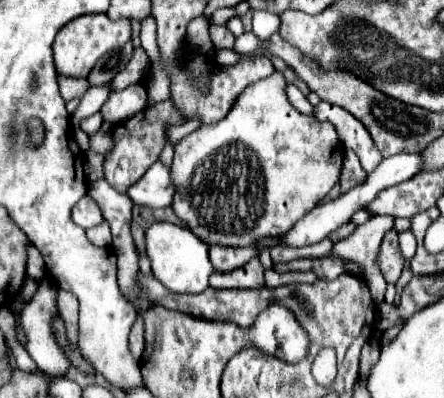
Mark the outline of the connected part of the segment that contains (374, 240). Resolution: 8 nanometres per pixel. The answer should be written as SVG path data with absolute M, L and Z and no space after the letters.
M376 216L370 218L366 224L358 226L354 234L334 244L334 252L330 256L340 256L346 260L358 262L366 272L366 282L374 302L384 300L386 292L386 278L378 266L378 254L382 246L382 236L392 228L390 216Z

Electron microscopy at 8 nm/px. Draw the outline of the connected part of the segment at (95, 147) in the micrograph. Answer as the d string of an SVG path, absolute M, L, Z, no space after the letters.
M102 124L100 132L90 136L90 150L92 152L98 152L98 154L104 154L110 150L110 132L106 132L106 128L110 128L110 124Z

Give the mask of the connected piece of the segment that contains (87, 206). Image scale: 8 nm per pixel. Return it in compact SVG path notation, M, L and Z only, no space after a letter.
M84 196L74 208L72 208L72 222L80 228L94 228L96 224L102 222L102 212L98 204L90 196Z

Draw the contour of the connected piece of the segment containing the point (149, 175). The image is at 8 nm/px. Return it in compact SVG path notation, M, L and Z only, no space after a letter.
M160 160L126 192L130 200L138 206L148 208L168 208L174 186L170 180L170 168L166 168Z

